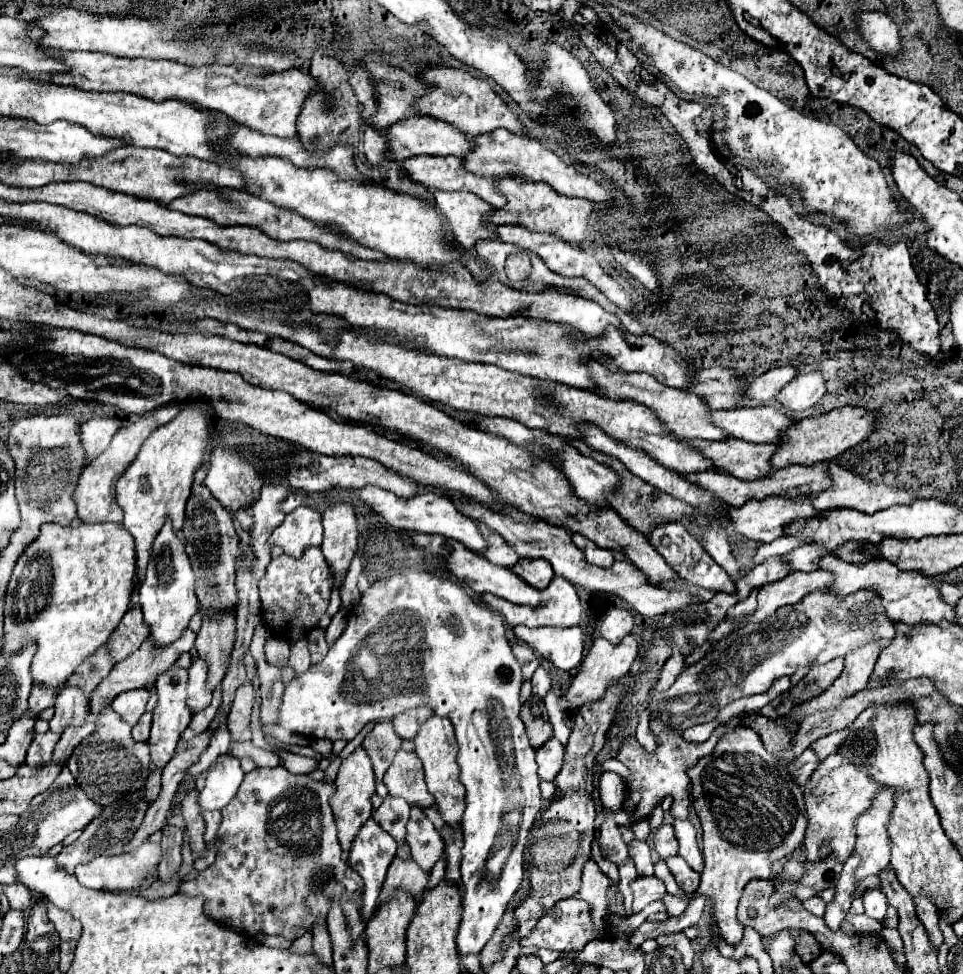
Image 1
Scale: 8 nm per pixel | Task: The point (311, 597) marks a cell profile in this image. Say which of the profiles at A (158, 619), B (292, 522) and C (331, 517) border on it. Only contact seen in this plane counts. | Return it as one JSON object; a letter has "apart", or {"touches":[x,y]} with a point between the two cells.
{"A":"apart","B":{"touches":[301,553]},"C":{"touches":[326,562]}}

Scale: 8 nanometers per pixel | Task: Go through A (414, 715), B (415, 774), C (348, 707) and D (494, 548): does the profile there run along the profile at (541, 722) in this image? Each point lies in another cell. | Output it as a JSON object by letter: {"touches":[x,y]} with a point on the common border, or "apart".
{"A":"apart","B":"apart","C":{"touches":[525,728]},"D":"apart"}

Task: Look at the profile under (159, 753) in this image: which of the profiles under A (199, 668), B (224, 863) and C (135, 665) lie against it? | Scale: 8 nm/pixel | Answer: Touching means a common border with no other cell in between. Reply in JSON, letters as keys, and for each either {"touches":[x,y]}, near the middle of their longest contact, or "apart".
{"A":{"touches":[186,692]},"B":"apart","C":{"touches":[162,672]}}

